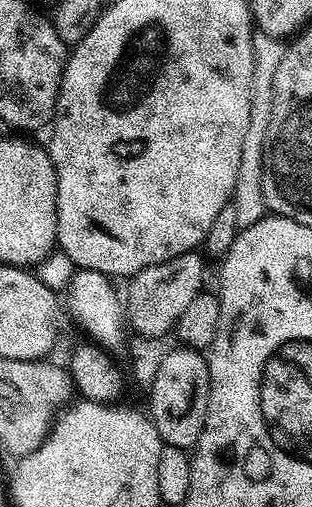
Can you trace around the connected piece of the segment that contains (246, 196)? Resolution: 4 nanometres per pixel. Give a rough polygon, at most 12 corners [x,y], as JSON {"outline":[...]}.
{"outline":[[254,36],[254,91],[232,204],[245,228],[267,217],[264,136],[283,39]]}

